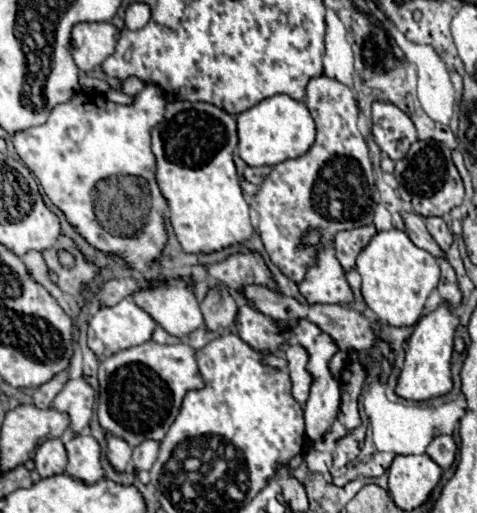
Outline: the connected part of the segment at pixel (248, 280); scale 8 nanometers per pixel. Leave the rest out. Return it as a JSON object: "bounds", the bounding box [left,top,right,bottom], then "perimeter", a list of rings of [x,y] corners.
{"bounds":[208,254,276,298],"perimeter":[[[258,254],[230,256],[228,260],[210,266],[208,274],[212,280],[228,286],[230,292],[236,294],[236,298],[240,298],[238,288],[244,284],[264,284],[264,286],[276,288],[270,278],[270,272],[266,270],[266,266]]]}

